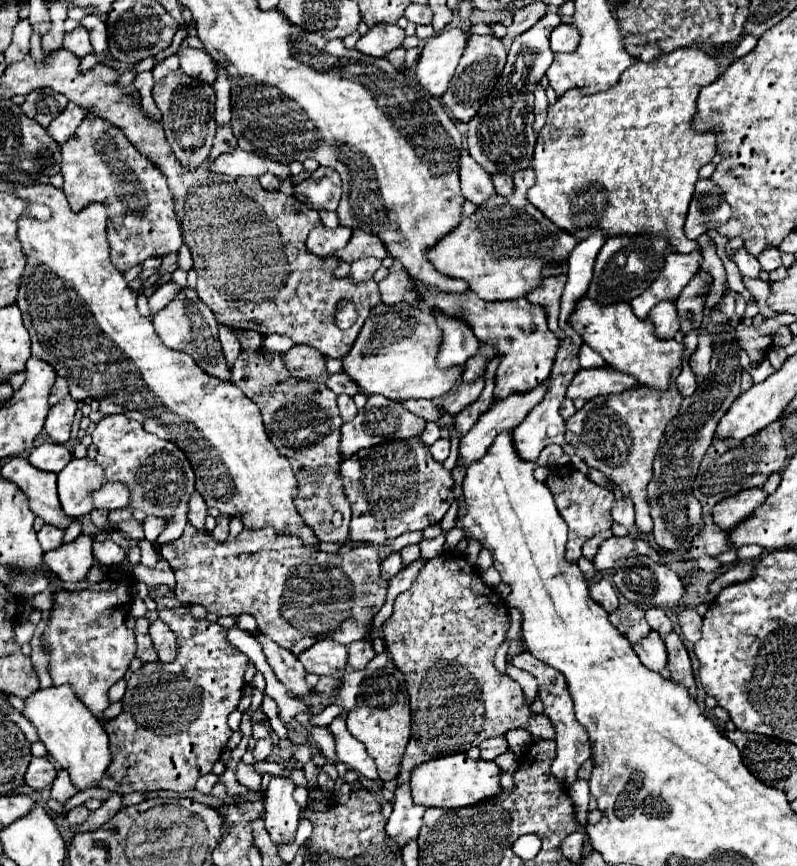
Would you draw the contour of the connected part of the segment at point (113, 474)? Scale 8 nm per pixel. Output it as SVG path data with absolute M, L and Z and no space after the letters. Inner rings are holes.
M124 415L104 417L92 431L94 445L98 447L96 461L104 467L108 481L126 483L132 491L130 511L142 509L146 515L166 517L166 531L158 537L160 543L174 541L182 535L188 513L188 499L194 493L194 471L186 455L170 441L142 429L140 423L128 421Z

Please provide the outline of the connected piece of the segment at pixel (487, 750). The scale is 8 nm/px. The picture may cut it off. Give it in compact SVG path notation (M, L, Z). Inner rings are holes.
M494 737L486 739L486 743L480 743L480 757L484 761L494 761L498 755L508 751L508 743L504 737Z

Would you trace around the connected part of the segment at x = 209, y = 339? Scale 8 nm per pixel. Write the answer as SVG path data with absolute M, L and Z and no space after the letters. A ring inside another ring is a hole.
M182 289L178 293L178 297L164 307L162 311L158 311L152 319L156 333L160 335L160 339L164 341L166 347L178 349L178 351L186 351L188 355L194 357L194 361L212 377L218 377L222 381L230 381L230 367L226 367L226 359L222 355L222 345L218 343L218 325L216 325L216 317L214 313L208 309L208 305L204 305L200 301L200 297L196 295L194 289Z

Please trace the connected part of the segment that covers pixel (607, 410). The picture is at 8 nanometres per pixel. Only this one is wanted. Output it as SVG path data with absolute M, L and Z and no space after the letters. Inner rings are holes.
M670 383L666 391L654 391L650 387L634 387L616 395L600 395L590 399L580 411L566 421L566 439L576 447L576 455L614 481L620 491L634 501L636 527L642 539L650 533L652 517L646 503L646 485L652 477L652 463L670 419L676 417L682 403L682 395L676 383Z

